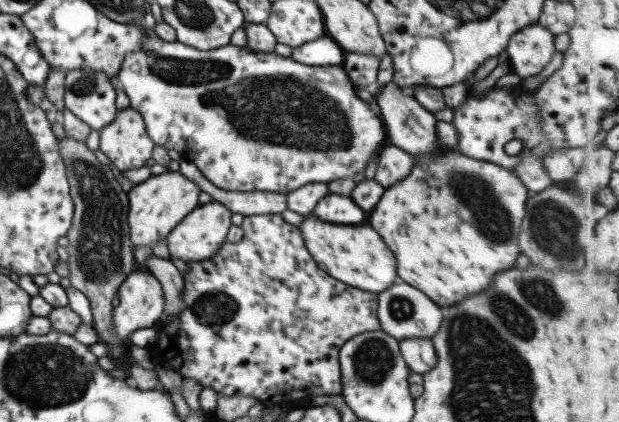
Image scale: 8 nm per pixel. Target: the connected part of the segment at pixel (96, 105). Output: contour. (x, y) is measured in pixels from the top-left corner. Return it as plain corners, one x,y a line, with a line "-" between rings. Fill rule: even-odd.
87,69
66,73
65,108
92,130
101,130
114,121
117,110
116,90
108,76

